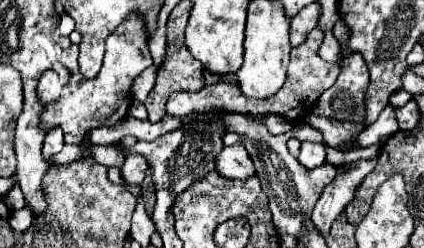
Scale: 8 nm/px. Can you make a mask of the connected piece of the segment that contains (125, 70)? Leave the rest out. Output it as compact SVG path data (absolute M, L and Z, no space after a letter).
M129 16L125 24L121 24L109 38L107 38L107 52L105 52L101 72L87 80L77 68L77 46L69 46L61 54L61 62L71 70L71 82L63 88L59 100L45 106L41 114L41 128L47 132L51 128L61 128L65 134L65 144L81 144L85 132L91 128L113 126L127 118L131 106L131 84L133 80L153 64L143 20L137 16Z

